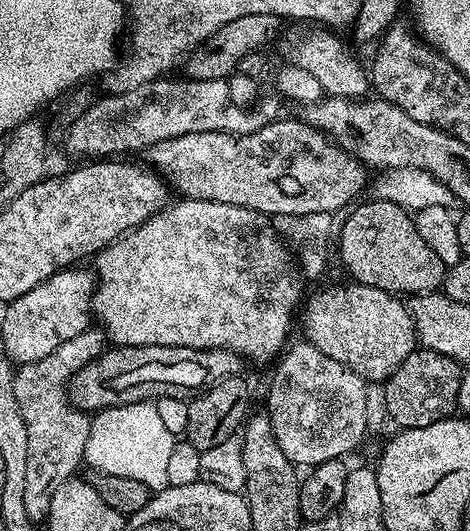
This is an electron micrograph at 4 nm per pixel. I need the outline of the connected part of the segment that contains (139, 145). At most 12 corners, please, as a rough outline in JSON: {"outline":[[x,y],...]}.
{"outline":[[160,77],[104,94],[67,151],[123,157],[185,133],[248,135],[280,118],[228,80]]}

